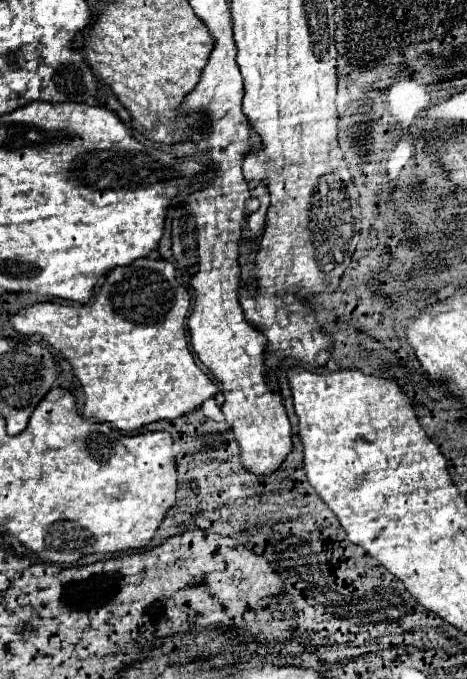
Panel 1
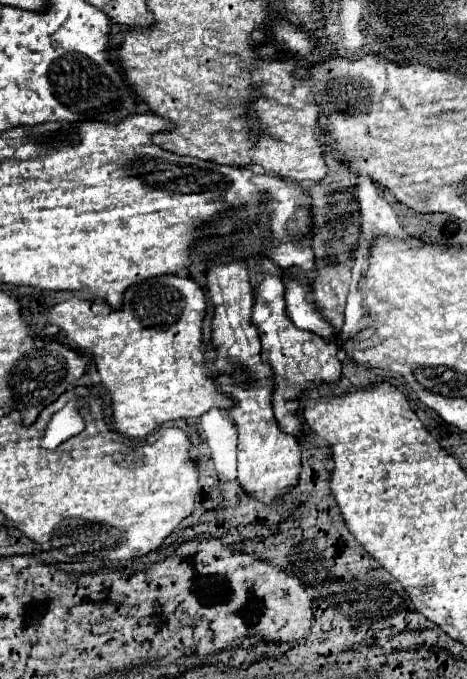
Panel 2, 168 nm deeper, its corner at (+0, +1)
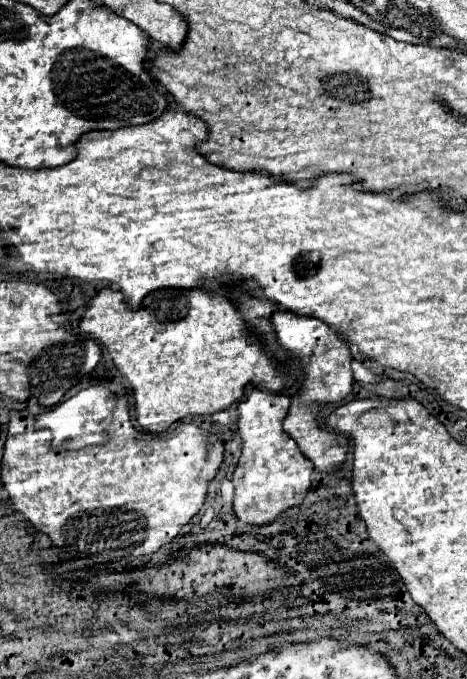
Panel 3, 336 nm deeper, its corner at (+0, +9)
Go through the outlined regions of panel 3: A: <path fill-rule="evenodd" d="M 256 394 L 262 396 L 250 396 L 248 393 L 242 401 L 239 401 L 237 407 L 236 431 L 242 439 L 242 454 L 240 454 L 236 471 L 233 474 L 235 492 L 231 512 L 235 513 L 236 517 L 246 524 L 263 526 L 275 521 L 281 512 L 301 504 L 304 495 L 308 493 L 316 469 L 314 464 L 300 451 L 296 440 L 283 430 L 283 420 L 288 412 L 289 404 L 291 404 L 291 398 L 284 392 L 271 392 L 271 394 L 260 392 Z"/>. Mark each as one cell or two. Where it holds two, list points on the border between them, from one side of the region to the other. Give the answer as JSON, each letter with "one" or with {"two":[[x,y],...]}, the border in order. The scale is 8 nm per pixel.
{"A":"one"}

